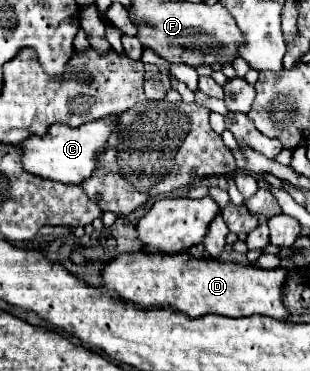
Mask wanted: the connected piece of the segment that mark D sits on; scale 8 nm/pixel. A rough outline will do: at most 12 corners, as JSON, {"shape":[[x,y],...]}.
{"shape":[[124,253],[108,289],[188,317],[290,321],[284,269]]}

